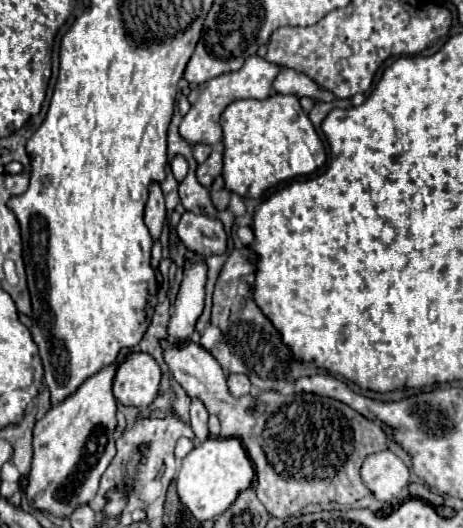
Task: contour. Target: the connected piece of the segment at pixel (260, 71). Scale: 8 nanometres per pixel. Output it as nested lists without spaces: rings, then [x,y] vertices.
[[[251,56],[247,58],[245,66],[239,68],[237,72],[229,72],[229,74],[221,74],[205,84],[201,84],[199,88],[191,90],[189,94],[189,102],[191,102],[191,110],[183,116],[181,126],[179,126],[179,134],[185,142],[189,142],[191,146],[195,144],[209,144],[215,146],[223,140],[223,132],[219,126],[219,116],[221,112],[235,100],[243,100],[243,98],[257,98],[263,100],[271,94],[271,82],[275,80],[275,76],[279,74],[281,66],[279,64],[271,64],[265,58],[259,56]]]

